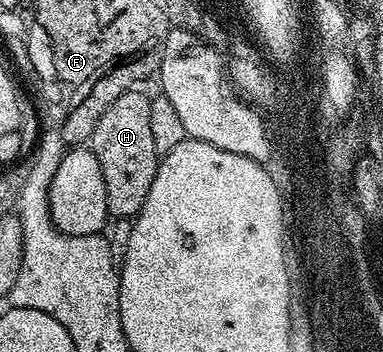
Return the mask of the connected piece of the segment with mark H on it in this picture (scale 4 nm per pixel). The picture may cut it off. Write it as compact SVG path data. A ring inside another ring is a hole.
M133 89L122 93L122 97L118 97L118 101L114 101L114 105L110 105L110 109L98 117L90 150L94 157L98 157L98 165L102 165L109 216L134 217L142 209L146 193L150 193L150 185L154 185L162 157L154 149L154 137L150 133L151 104L149 96L144 96L140 89Z

